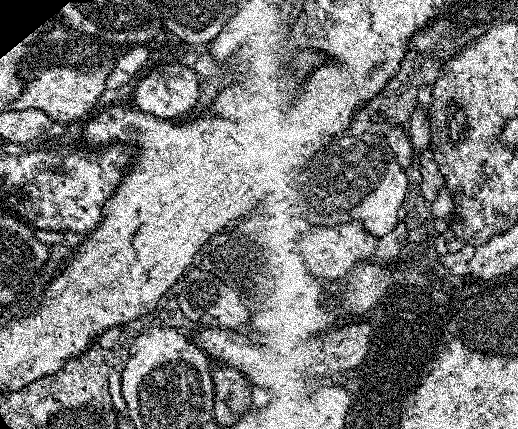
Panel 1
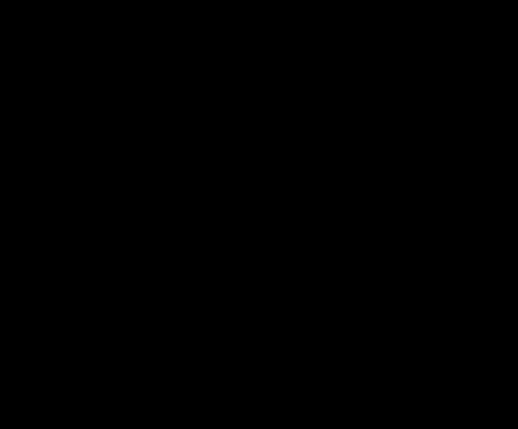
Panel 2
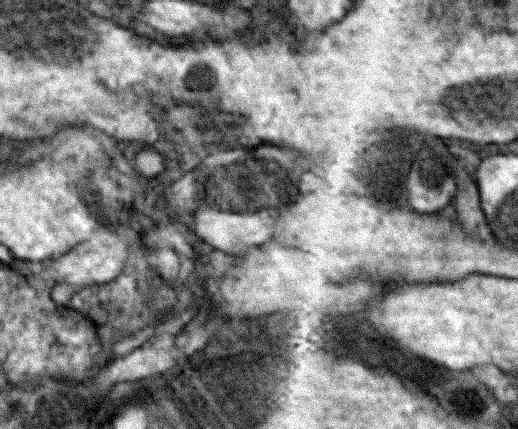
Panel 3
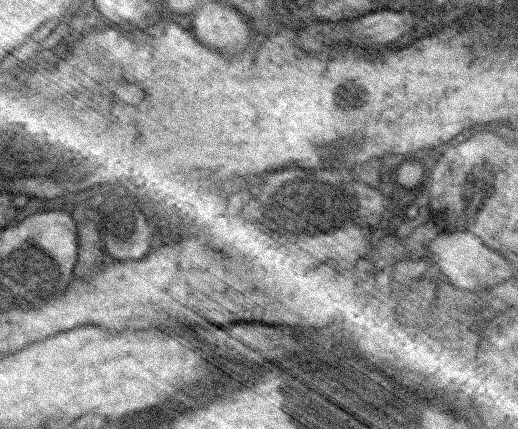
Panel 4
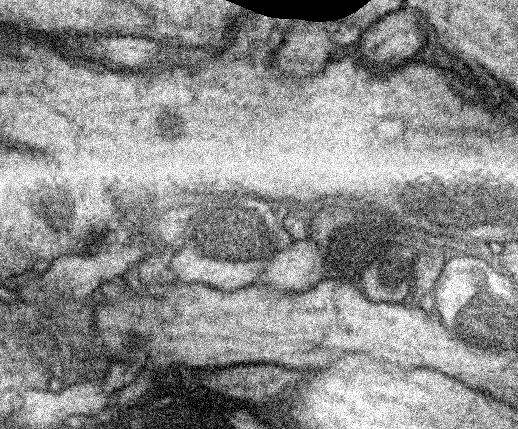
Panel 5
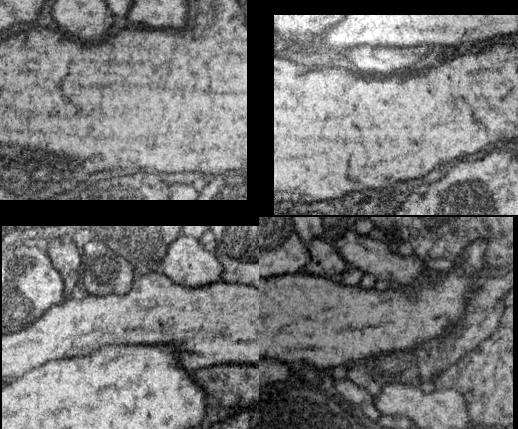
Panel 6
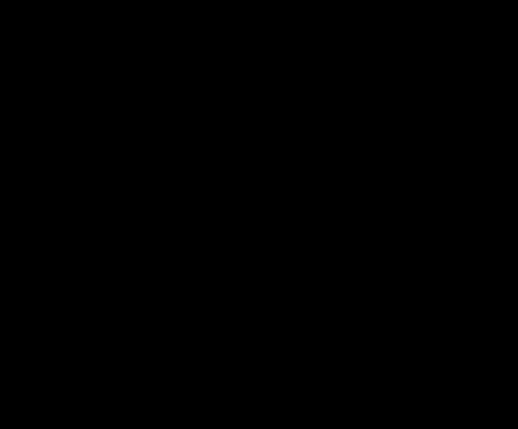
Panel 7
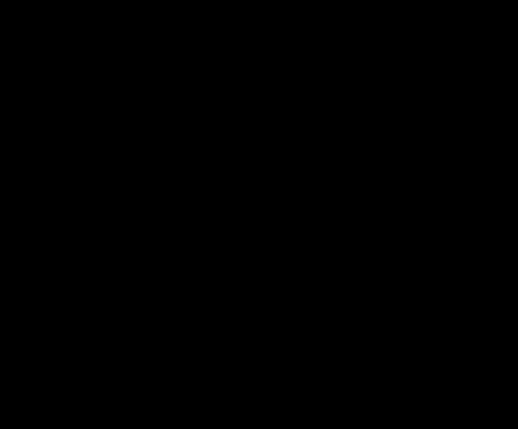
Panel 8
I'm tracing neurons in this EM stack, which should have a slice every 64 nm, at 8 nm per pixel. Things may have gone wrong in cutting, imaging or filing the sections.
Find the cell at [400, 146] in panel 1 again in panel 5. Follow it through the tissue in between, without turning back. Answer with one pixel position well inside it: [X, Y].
[170, 228]

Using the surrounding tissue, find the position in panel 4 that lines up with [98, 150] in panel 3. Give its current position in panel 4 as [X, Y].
[460, 156]

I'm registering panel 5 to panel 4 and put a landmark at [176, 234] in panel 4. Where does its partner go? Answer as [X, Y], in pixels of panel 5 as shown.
[340, 277]

